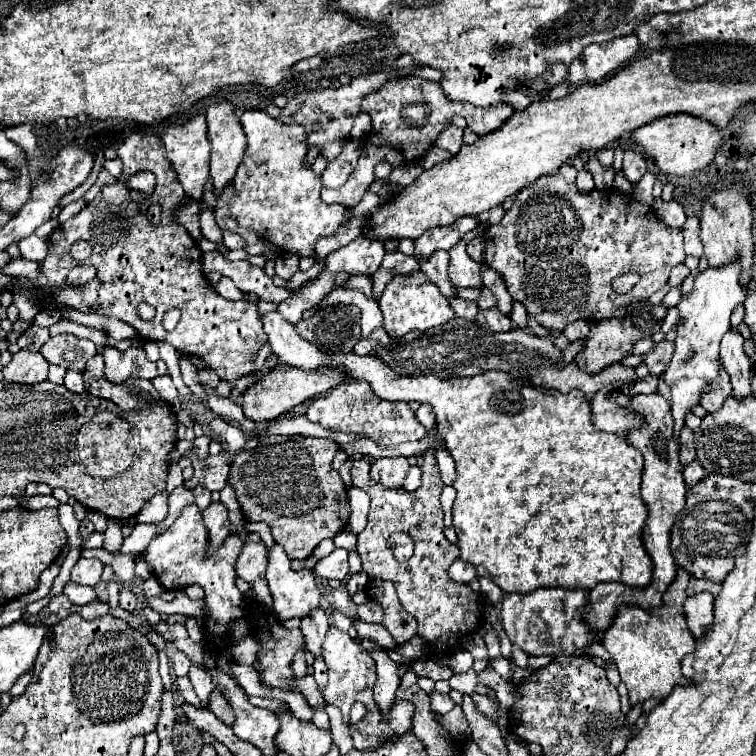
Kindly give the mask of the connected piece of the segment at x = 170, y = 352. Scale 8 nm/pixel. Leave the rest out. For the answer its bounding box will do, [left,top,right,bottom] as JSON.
[156,342,192,398]

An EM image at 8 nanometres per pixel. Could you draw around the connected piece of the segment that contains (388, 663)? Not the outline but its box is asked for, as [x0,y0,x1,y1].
[370,644,400,714]

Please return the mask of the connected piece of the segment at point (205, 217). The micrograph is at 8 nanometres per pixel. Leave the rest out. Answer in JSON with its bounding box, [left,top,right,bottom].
[200,204,222,244]

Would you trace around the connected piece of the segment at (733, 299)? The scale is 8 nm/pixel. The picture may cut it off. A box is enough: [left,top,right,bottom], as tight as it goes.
[662,260,748,440]

